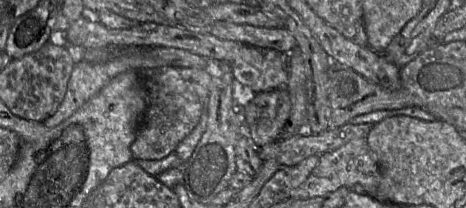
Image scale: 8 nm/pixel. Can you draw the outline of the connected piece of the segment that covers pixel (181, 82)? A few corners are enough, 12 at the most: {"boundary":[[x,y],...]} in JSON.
{"boundary":[[210,69],[141,73],[133,160],[175,152],[207,107]]}

